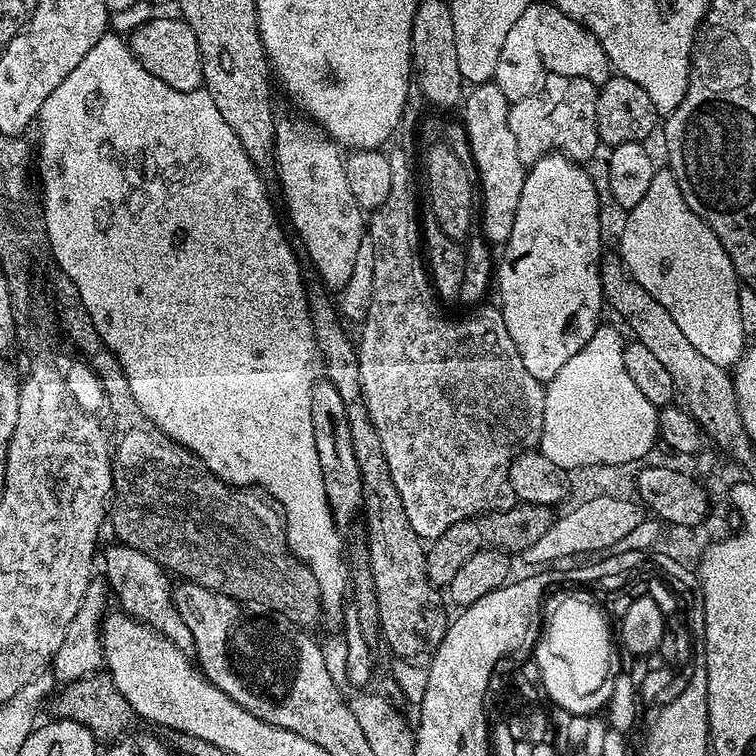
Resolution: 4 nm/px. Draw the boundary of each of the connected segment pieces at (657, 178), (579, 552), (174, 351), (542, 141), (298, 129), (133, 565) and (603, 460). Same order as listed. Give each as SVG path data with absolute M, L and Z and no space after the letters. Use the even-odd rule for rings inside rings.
M656 170L653 174L653 181L650 182L650 188L643 195L642 200L629 211L626 228L618 243L618 255L624 261L624 267L628 269L632 279L638 282L638 286L642 286L642 290L649 292L662 306L666 306L666 310L672 315L674 322L678 322L678 326L682 329L682 334L686 334L686 338L690 338L694 350L706 354L706 358L710 358L710 362L726 369L731 369L740 361L740 356L746 347L746 334L742 330L742 318L738 314L738 294L741 285L738 283L736 271L722 246L722 242L713 234L712 228L706 226L706 222L702 218L698 218L698 214L694 214L694 210L690 210L690 206L686 206L686 198L682 198L682 190L678 190L678 182L672 176L671 171Z
M593 498L590 502L582 502L572 506L572 509L565 516L557 515L553 519L550 530L546 530L546 534L542 534L542 538L538 538L538 542L534 542L534 546L530 546L522 553L522 560L528 564L550 564L546 566L552 566L555 560L568 560L571 556L584 556L587 552L596 552L592 554L607 553L609 550L615 549L612 548L615 544L617 546L623 545L630 530L637 528L644 519L646 519L645 513L635 499L623 501L622 498Z
M105 34L101 40L94 42L94 46L90 46L90 54L86 54L86 58L82 58L82 62L78 62L78 66L74 66L66 78L62 78L54 94L50 94L50 98L46 98L40 107L40 184L44 187L44 232L48 235L48 248L57 266L64 271L61 273L78 290L82 306L86 306L102 342L118 358L140 413L150 418L154 426L162 429L166 436L183 448L192 449L195 456L204 452L202 458L216 454L218 446L228 444L228 439L237 439L244 448L244 476L252 476L252 446L262 446L268 450L258 456L268 456L270 460L270 491L267 495L282 509L288 546L293 555L307 564L317 579L321 609L327 615L329 612L339 617L340 607L344 604L346 572L344 576L340 558L341 533L332 520L326 486L322 486L318 450L314 446L314 422L310 422L310 394L312 385L318 379L318 351L312 319L308 313L308 296L304 293L306 276L300 273L300 264L292 249L293 241L286 228L284 233L268 201L265 177L256 169L254 162L246 158L242 142L238 142L234 130L230 130L222 114L218 114L214 98L210 98L210 94L203 90L183 92L174 90L174 86L166 86L162 78L154 78L150 70L136 61L132 47L123 35L112 35ZM124 264L172 264L172 268L124 268ZM156 300L172 300L172 308L156 308Z
M549 75L539 90L534 90L521 100L511 101L508 121L510 131L514 134L514 142L518 142L518 158L525 166L532 165L535 160L550 152L560 152L571 160L587 162L602 144L598 134L598 86L586 78Z
M296 116L275 117L274 176L280 179L284 191L284 204L292 219L291 231L294 236L296 231L295 239L304 243L304 252L316 267L315 275L325 289L340 290L351 280L358 246L366 239L366 216L358 202L354 202L354 194L350 194L341 149L328 139L319 124Z
M112 542L105 552L103 549L102 560L103 556L104 573L102 576L107 587L114 593L115 599L116 596L120 599L119 607L128 615L141 620L143 624L148 624L154 630L158 630L158 634L170 638L174 646L178 646L186 653L191 653L193 647L190 626L182 622L182 614L178 614L178 606L174 606L172 597L174 584L173 581L168 581L170 576L165 568L158 562L154 562L154 558L142 554L142 550L134 550L119 542Z
M588 348L588 352L578 350L580 356L574 354L576 360L570 358L572 364L566 362L568 368L562 366L564 372L547 381L544 397L546 410L542 414L542 438L538 451L554 466L564 469L582 466L598 466L599 464L620 464L643 461L644 456L658 443L658 408L651 404L630 382L630 376L624 372L612 372L612 364L604 364L604 360L596 360L596 352Z

